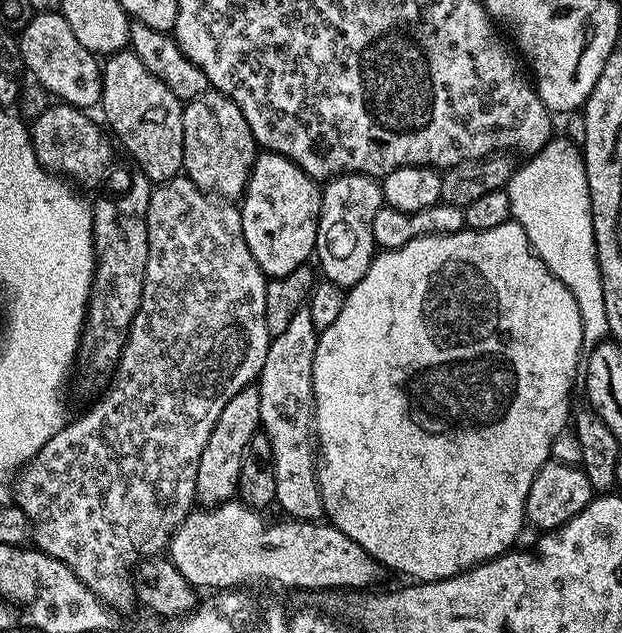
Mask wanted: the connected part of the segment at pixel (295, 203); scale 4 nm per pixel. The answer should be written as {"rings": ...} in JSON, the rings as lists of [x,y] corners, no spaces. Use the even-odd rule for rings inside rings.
{"rings":[[[263,150],[255,154],[254,168],[250,171],[250,180],[247,181],[246,190],[240,199],[240,210],[244,241],[248,241],[248,249],[252,257],[256,257],[256,265],[260,265],[263,275],[270,279],[284,277],[292,273],[292,269],[311,262],[321,204],[322,192],[319,184],[311,179],[308,173],[304,173],[304,169],[300,169],[288,157],[275,151]]]}

